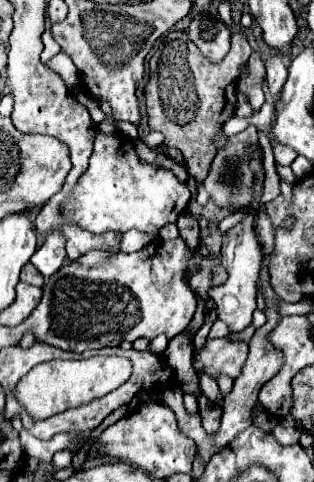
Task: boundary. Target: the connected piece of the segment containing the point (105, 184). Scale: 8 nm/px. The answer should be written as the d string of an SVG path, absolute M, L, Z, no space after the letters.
M96 129L90 165L62 201L62 217L90 233L126 233L130 229L156 233L160 227L176 223L178 215L186 211L188 199L188 187L182 185L172 171L142 161L130 137L120 133L106 135Z

